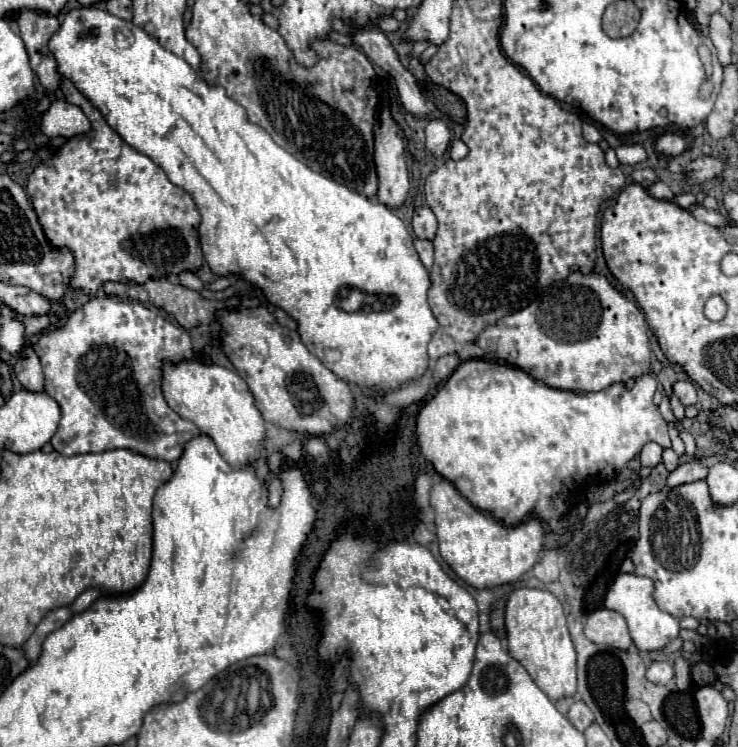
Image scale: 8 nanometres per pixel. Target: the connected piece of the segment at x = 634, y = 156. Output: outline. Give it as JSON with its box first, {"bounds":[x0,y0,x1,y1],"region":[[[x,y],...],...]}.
{"bounds":[615,145,647,165],"region":[[[619,145],[615,149],[615,153],[617,153],[619,163],[623,163],[623,165],[637,165],[647,159],[643,145]]]}

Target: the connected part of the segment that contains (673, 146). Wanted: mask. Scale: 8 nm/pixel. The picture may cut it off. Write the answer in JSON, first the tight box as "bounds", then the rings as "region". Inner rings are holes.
{"bounds":[657,133,687,157],"region":[[[665,133],[657,139],[657,151],[667,155],[667,157],[677,157],[685,151],[687,143],[683,135],[675,135],[675,133]]]}

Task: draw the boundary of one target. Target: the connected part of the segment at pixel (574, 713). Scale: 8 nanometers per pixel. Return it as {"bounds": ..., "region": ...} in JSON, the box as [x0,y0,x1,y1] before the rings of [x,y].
{"bounds":[569,701,593,731],"region":[[[575,701],[569,709],[569,721],[579,729],[585,731],[593,723],[593,713],[583,701]]]}

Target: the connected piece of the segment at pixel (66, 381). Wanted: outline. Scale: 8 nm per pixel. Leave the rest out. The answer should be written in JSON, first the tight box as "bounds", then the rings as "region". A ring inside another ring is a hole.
{"bounds":[33,297,199,465],"region":[[[117,297],[91,299],[89,303],[73,311],[73,315],[67,319],[63,327],[41,333],[41,337],[33,343],[33,351],[37,353],[43,367],[45,391],[59,403],[61,409],[59,427],[51,437],[51,445],[61,455],[99,453],[123,447],[127,451],[147,455],[149,459],[167,459],[167,463],[175,465],[175,461],[179,461],[179,457],[183,455],[185,443],[199,435],[195,423],[179,417],[169,405],[165,409],[165,397],[161,393],[163,363],[181,363],[195,359],[191,337],[185,329],[175,327],[171,321],[161,317],[157,311],[145,307],[143,303]],[[117,403],[119,427],[113,427],[117,425],[113,423]]]}

